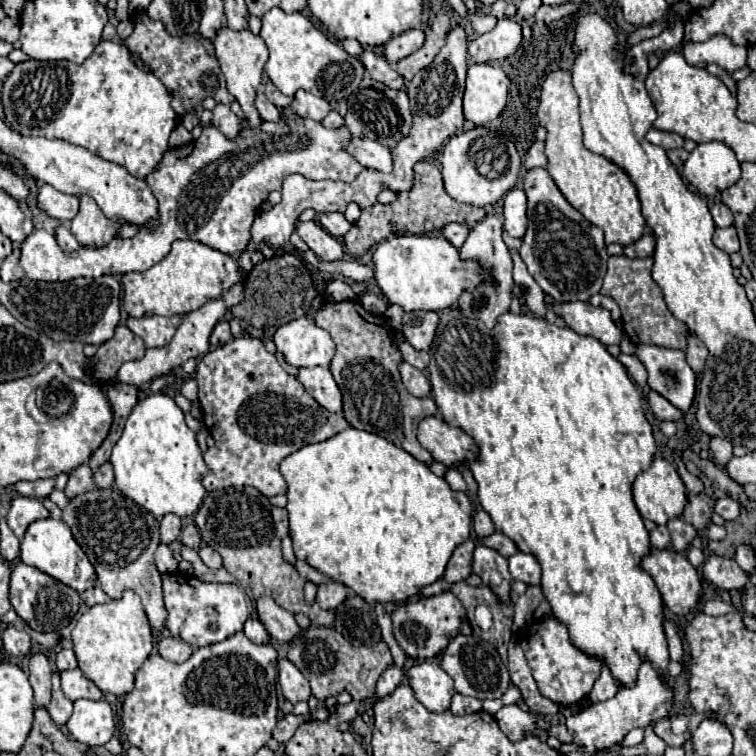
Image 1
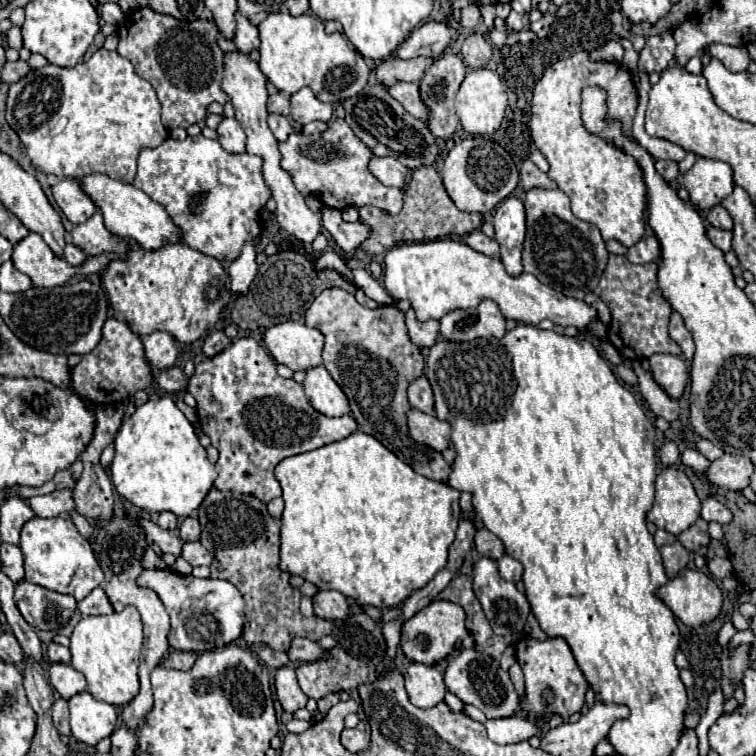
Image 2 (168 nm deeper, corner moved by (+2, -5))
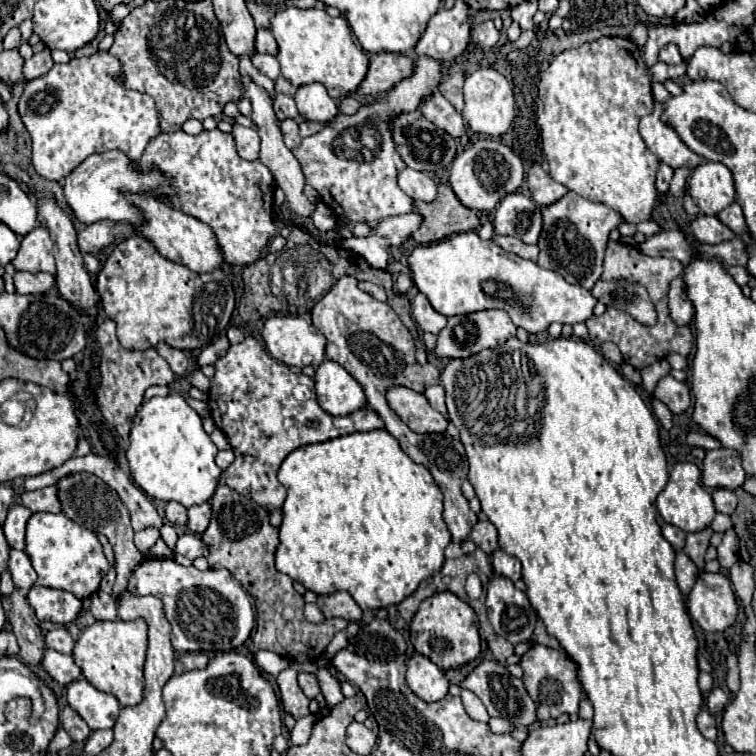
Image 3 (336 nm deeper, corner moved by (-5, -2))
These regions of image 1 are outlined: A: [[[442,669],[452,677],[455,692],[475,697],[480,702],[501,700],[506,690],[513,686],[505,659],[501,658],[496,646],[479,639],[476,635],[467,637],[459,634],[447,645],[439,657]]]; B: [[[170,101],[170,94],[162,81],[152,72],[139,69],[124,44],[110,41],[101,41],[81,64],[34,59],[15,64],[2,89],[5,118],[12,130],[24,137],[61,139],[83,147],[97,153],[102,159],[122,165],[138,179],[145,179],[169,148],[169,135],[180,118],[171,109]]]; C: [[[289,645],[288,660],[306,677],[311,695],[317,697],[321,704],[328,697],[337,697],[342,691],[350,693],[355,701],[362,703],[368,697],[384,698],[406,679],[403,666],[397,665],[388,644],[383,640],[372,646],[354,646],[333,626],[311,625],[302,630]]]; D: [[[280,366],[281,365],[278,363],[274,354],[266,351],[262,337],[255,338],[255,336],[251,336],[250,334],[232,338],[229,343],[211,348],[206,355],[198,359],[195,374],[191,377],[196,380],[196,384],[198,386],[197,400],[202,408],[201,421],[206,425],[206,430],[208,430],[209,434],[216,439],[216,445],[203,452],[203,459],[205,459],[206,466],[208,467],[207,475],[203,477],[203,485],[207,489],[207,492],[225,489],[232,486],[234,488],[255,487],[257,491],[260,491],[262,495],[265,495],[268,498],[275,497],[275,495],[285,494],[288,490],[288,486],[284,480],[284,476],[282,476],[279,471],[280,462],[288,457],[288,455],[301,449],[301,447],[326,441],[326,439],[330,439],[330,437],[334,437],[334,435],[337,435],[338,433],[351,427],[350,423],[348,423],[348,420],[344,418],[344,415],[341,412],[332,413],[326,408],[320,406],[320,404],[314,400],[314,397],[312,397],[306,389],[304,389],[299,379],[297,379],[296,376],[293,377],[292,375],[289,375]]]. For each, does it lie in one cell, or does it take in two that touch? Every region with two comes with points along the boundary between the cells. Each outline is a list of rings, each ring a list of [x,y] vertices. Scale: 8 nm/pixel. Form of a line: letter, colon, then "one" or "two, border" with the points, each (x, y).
A: one
B: one
C: two, border (394, 661), (379, 675), (376, 681), (375, 695)
D: one

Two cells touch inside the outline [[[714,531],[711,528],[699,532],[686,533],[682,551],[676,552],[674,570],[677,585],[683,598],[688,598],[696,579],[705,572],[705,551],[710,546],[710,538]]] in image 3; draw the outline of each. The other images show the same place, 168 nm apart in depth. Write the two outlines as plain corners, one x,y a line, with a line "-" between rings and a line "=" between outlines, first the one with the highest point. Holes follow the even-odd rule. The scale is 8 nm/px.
706,528
699,532
686,533
685,545
682,551
695,563
700,573
705,572
705,551
710,546
709,540
713,532
711,528
=
679,551
676,552
674,570
679,590
681,590
683,598
686,599
700,575
699,568
685,555
685,552

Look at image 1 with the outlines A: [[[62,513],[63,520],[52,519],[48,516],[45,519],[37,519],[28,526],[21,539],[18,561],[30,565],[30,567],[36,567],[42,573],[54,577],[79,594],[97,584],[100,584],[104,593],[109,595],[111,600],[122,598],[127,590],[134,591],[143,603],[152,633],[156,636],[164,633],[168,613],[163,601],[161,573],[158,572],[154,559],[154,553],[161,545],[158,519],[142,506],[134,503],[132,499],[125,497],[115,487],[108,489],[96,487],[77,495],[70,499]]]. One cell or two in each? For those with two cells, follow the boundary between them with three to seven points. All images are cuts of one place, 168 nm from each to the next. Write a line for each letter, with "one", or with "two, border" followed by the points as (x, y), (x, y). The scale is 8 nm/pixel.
A: two, border (63, 519), (69, 527), (73, 539), (83, 550), (95, 570), (97, 583)

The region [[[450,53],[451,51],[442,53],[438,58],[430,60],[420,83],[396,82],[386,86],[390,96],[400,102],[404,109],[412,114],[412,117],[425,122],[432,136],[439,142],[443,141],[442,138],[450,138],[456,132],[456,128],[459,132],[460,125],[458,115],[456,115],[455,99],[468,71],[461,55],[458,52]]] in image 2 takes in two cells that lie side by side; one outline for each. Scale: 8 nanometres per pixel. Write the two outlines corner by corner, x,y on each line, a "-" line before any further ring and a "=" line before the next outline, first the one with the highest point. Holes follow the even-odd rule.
451,51
442,53
438,58
430,60
419,83
420,99
428,110
426,124
432,136
439,142
443,141
442,138
450,138
456,132
456,128
459,132
460,125
458,115
456,115
455,99
468,71
461,55
458,52
450,53
=
396,82
386,86
390,96
400,102
412,117
419,118
421,122
427,121
428,110
422,99
420,99
419,83
414,82

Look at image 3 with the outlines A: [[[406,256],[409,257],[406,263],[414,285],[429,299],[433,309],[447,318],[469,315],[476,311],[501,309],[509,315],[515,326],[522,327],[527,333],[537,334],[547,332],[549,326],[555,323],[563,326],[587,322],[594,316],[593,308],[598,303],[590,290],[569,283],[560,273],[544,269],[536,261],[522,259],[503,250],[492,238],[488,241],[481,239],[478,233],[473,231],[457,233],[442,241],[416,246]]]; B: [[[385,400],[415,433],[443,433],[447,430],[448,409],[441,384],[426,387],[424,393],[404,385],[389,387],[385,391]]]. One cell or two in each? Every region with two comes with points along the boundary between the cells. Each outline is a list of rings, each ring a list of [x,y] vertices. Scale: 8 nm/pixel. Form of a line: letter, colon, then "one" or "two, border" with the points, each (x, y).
A: one
B: two, border (424, 393), (426, 400), (447, 418)

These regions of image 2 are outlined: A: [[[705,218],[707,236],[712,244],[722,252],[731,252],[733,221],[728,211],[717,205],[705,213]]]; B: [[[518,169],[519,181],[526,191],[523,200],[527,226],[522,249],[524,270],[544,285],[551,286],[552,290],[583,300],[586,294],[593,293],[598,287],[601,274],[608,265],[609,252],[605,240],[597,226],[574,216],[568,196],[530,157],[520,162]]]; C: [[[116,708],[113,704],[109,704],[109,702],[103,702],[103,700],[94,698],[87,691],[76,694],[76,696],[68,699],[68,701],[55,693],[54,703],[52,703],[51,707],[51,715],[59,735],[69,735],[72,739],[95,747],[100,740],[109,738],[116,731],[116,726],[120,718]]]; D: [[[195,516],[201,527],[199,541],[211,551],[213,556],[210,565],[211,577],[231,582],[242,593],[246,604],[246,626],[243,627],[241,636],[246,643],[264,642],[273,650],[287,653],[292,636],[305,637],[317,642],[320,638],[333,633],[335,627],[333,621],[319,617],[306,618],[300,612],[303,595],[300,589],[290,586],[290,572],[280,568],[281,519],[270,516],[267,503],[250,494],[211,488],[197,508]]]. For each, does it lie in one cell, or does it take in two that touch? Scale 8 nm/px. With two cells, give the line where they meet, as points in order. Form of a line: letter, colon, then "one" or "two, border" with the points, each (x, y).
A: two, border (706, 222), (711, 223), (715, 227), (730, 231)
B: two, border (556, 187), (535, 186), (526, 191)
C: two, border (67, 701), (68, 718), (70, 735)
D: one

